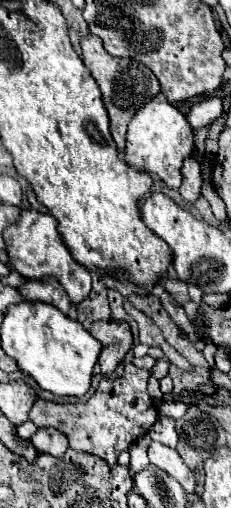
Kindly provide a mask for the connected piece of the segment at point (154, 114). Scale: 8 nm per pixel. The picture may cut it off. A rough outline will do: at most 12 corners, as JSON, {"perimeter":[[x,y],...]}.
{"perimeter":[[156,94],[128,124],[126,162],[178,189],[194,134]]}

